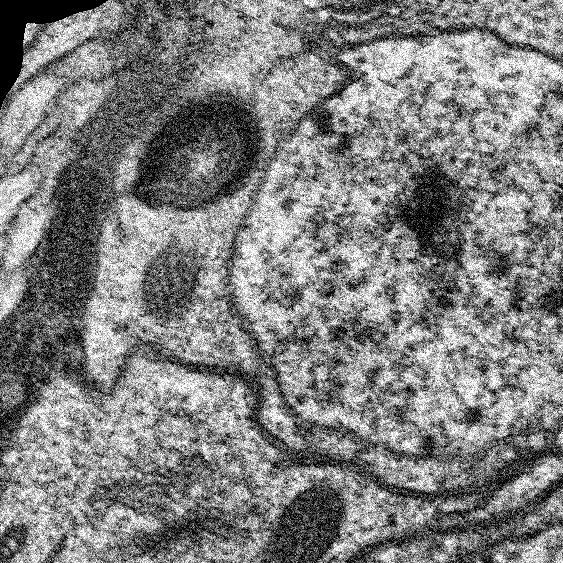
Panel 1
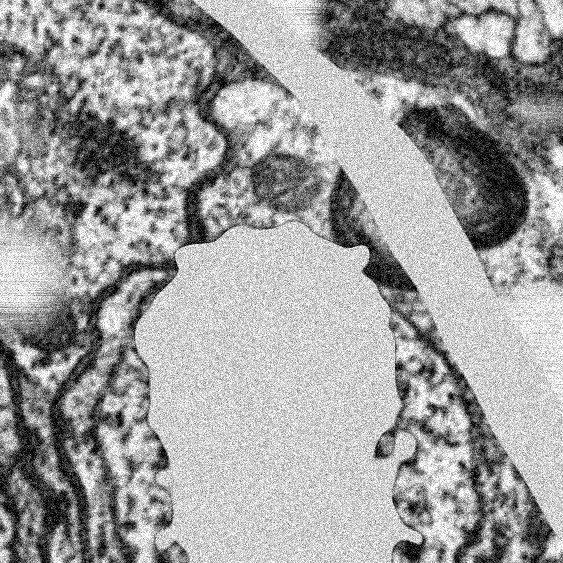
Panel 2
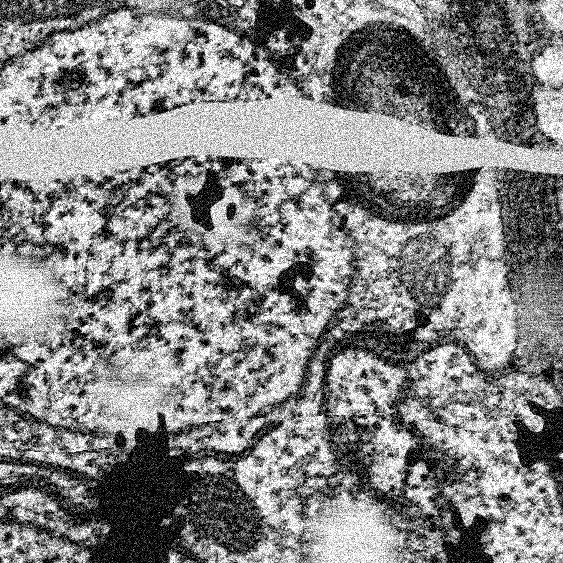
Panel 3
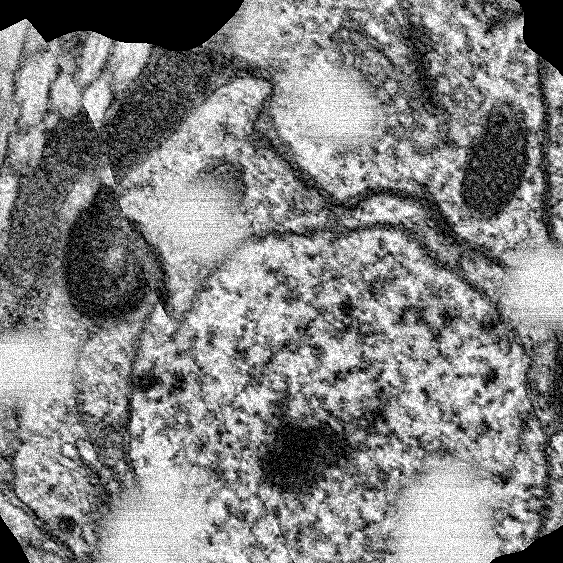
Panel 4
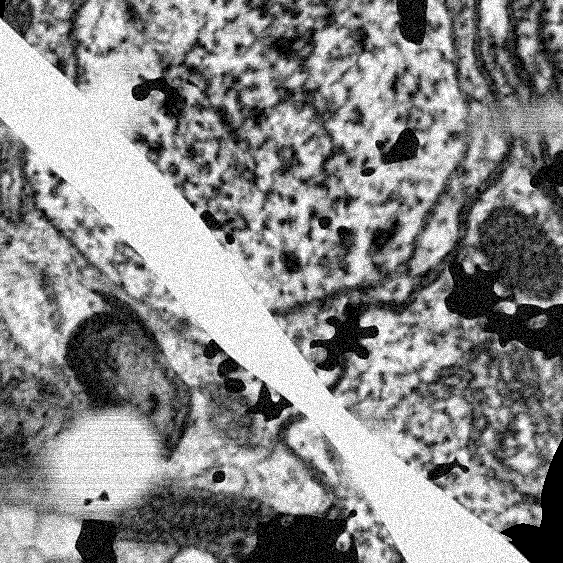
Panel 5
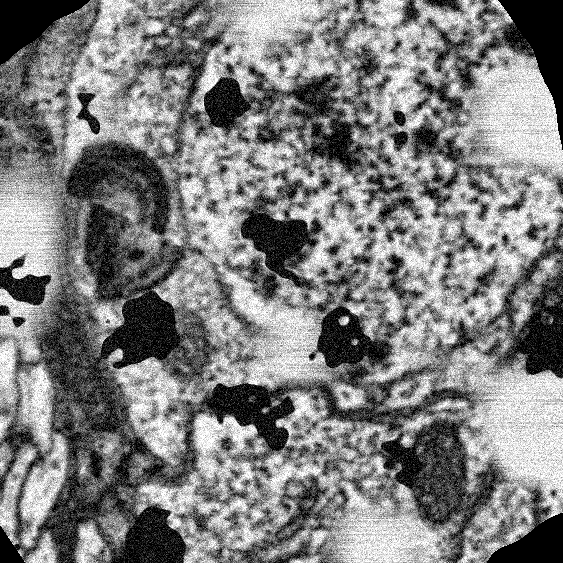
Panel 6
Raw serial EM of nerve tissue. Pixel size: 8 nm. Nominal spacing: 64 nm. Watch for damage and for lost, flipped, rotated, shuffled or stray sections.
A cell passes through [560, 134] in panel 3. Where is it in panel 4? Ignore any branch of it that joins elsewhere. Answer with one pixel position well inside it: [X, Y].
[0, 198]

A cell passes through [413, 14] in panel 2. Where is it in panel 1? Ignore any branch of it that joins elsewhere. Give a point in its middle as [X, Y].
[55, 153]

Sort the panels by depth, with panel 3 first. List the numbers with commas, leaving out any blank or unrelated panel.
3, 2, 5, 6, 1, 4

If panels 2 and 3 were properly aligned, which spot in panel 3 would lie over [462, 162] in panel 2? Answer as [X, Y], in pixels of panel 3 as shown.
[420, 106]

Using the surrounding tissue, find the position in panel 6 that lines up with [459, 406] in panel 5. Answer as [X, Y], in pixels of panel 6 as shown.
[292, 515]

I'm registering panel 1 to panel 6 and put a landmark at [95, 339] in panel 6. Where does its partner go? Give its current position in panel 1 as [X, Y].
[100, 223]

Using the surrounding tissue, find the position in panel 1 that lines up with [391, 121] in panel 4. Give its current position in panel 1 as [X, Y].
[205, 473]

